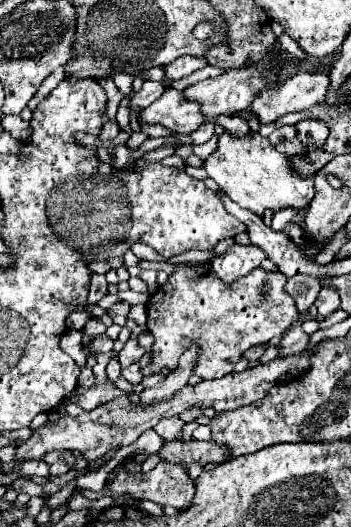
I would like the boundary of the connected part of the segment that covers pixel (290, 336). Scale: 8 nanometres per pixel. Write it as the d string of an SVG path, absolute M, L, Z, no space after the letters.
M296 323L280 341L280 347L282 347L282 353L280 355L290 355L290 353L300 353L302 349L306 349L310 341L310 335L302 331L302 325Z

